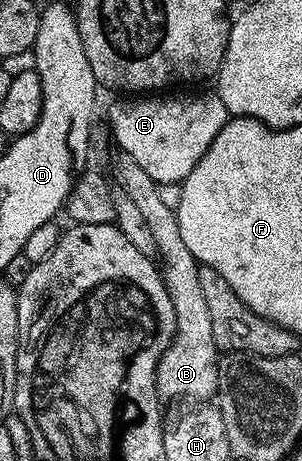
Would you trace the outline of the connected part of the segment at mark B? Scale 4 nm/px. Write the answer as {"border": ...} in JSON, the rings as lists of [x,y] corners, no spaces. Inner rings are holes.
{"border":[[[120,150],[113,152],[114,160],[110,163],[109,174],[114,174],[113,182],[119,183],[121,194],[128,197],[128,201],[132,201],[132,205],[136,205],[136,209],[140,209],[140,213],[144,216],[144,225],[148,225],[149,232],[152,233],[152,241],[154,242],[154,250],[157,258],[160,260],[160,274],[164,284],[164,290],[170,298],[170,309],[176,317],[176,329],[174,330],[174,339],[162,352],[162,360],[158,362],[156,369],[156,385],[158,386],[158,394],[162,399],[194,399],[190,401],[210,401],[217,396],[218,393],[218,369],[220,366],[220,348],[215,345],[212,337],[212,317],[208,313],[208,304],[204,302],[204,292],[200,290],[200,277],[198,276],[198,268],[200,266],[195,259],[192,249],[188,249],[188,245],[184,245],[184,237],[180,237],[180,225],[175,211],[168,209],[168,205],[164,205],[164,201],[160,201],[160,193],[158,192],[158,184],[154,182],[152,177],[148,177],[148,173],[144,173],[141,167],[133,157],[128,157],[128,153]]]}

